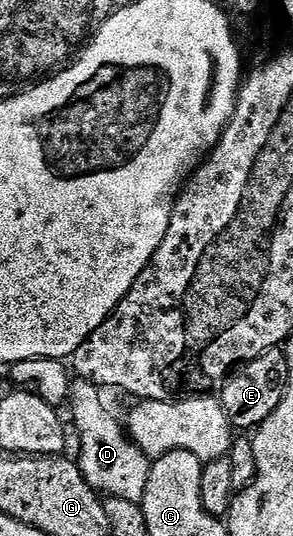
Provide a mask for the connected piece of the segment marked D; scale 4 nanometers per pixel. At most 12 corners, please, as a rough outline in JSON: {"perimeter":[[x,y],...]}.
{"perimeter":[[71,380],[76,462],[103,496],[140,501],[157,457],[224,459],[217,398],[144,399],[130,435],[95,383]]}

